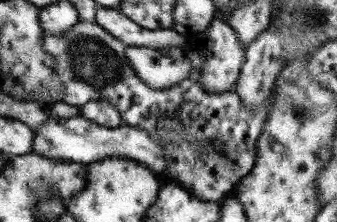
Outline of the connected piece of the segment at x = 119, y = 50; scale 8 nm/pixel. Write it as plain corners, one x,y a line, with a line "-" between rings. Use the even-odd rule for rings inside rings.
77,21
58,35
42,31
40,42
41,49
55,58
53,75
57,75
64,91
61,102
82,106
89,100
106,99
118,109
124,125
142,129
151,135
157,132
166,160
173,163
173,171
167,177
175,177
171,179
172,183
198,200
217,202
236,186
236,178
242,178
253,167
256,143
261,137
261,124
274,100
273,86
268,100
258,109
245,109
234,92
234,87
224,93
205,93
197,82
201,75
203,55
191,42
185,53
190,59
192,72
179,84
159,92
145,86
135,76
124,56
125,44
109,35
95,21
-
217,139
225,147
223,156
215,150
-
199,140
205,140
207,145
213,145
215,149
202,153

